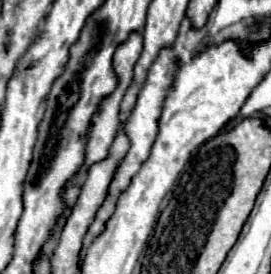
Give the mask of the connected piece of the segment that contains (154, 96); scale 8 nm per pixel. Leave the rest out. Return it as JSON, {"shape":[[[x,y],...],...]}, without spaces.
{"shape":[[[171,48],[161,50],[161,52],[159,52],[159,58],[155,60],[155,64],[153,64],[151,70],[149,70],[147,82],[145,82],[143,90],[139,92],[139,98],[137,98],[135,110],[131,112],[131,118],[127,120],[127,126],[125,126],[125,132],[127,132],[127,136],[131,138],[131,148],[129,148],[127,156],[123,158],[123,162],[119,164],[119,168],[115,170],[115,178],[113,178],[113,182],[111,182],[111,186],[109,186],[109,194],[107,194],[103,206],[99,208],[99,212],[97,212],[97,216],[95,216],[95,220],[93,220],[93,224],[91,224],[91,228],[89,228],[87,236],[85,236],[85,240],[83,240],[83,252],[81,252],[81,258],[85,256],[85,250],[87,250],[87,246],[93,242],[95,234],[103,232],[103,226],[105,226],[107,218],[111,216],[111,210],[115,208],[115,200],[117,200],[119,192],[125,190],[125,188],[129,186],[129,182],[131,182],[131,178],[137,174],[141,162],[145,162],[145,160],[149,158],[151,144],[153,144],[155,134],[157,134],[157,120],[159,120],[159,114],[161,114],[163,98],[167,96],[167,90],[169,90],[169,86],[171,86],[175,74],[177,74],[177,70],[179,70],[179,68],[177,68],[177,64],[175,64],[175,60],[173,60],[173,50],[171,50]]]}

